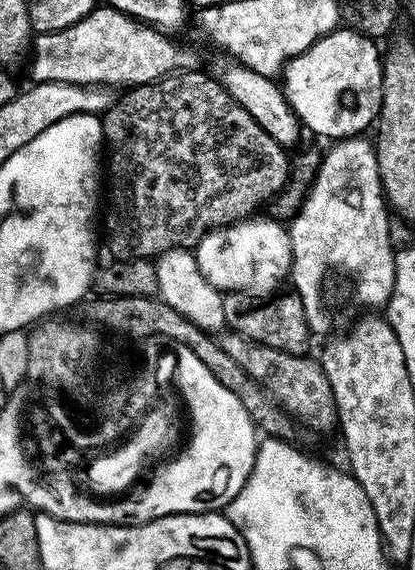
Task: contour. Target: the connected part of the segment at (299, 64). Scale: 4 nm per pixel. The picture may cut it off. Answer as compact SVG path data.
M352 29L330 31L319 41L315 41L303 53L290 59L283 68L283 90L289 107L301 120L306 132L314 131L328 141L352 139L365 133L376 124L383 101L383 51L368 35L361 35Z

